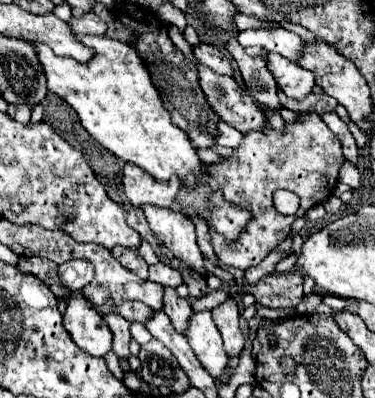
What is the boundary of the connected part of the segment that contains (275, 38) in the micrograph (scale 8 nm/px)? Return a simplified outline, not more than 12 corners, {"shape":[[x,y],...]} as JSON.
{"shape":[[281,26],[243,30],[243,46],[261,46],[297,62],[301,38]]}

